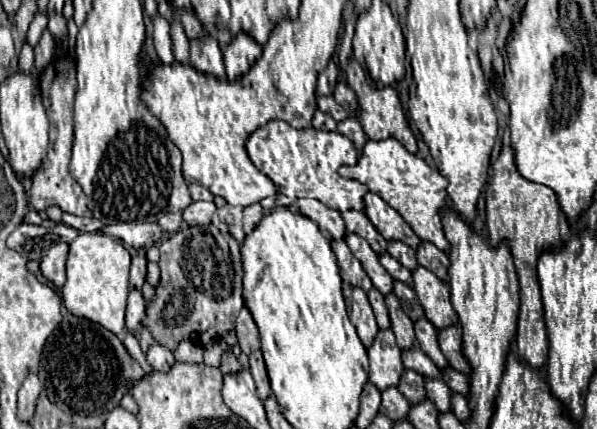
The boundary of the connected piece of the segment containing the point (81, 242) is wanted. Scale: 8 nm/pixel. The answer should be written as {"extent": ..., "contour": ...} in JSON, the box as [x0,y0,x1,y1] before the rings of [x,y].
{"extent":[61,232,131,336],"contour":[[[97,232],[79,234],[69,244],[67,282],[61,288],[65,308],[81,318],[97,322],[121,336],[125,330],[125,302],[129,294],[129,264],[131,256],[115,238]]]}

